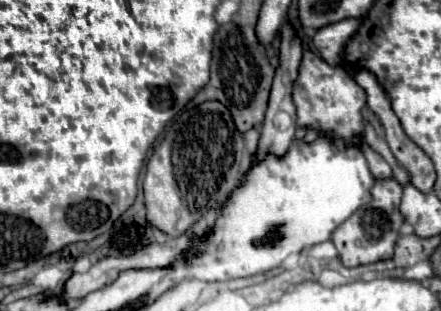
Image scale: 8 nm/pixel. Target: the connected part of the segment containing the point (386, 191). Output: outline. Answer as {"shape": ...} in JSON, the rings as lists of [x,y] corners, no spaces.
{"shape":[[[387,178],[387,180],[377,180],[371,194],[373,200],[367,206],[361,206],[349,220],[339,224],[331,236],[331,242],[335,244],[339,258],[347,268],[393,258],[393,246],[399,236],[399,226],[403,224],[403,216],[399,212],[403,188],[399,186],[397,180]]]}

